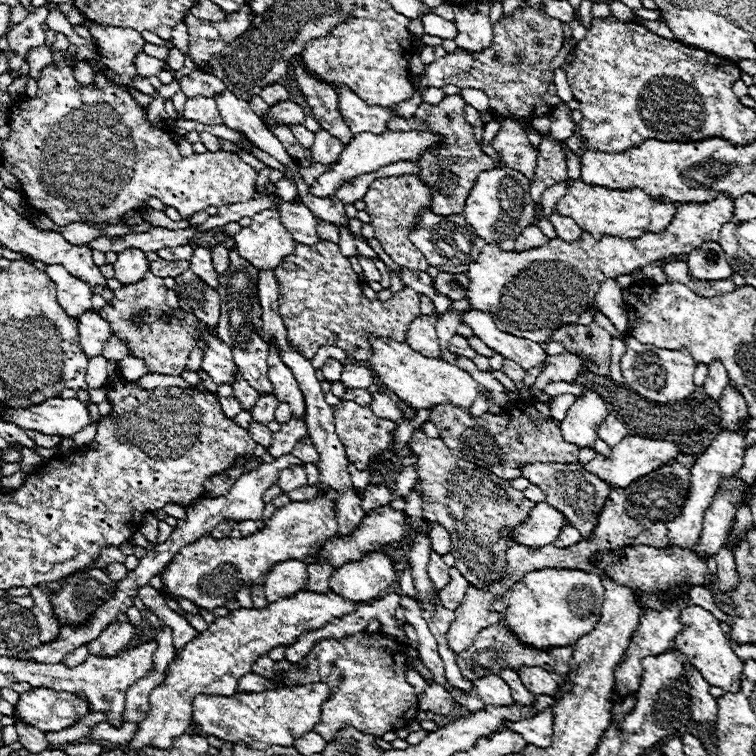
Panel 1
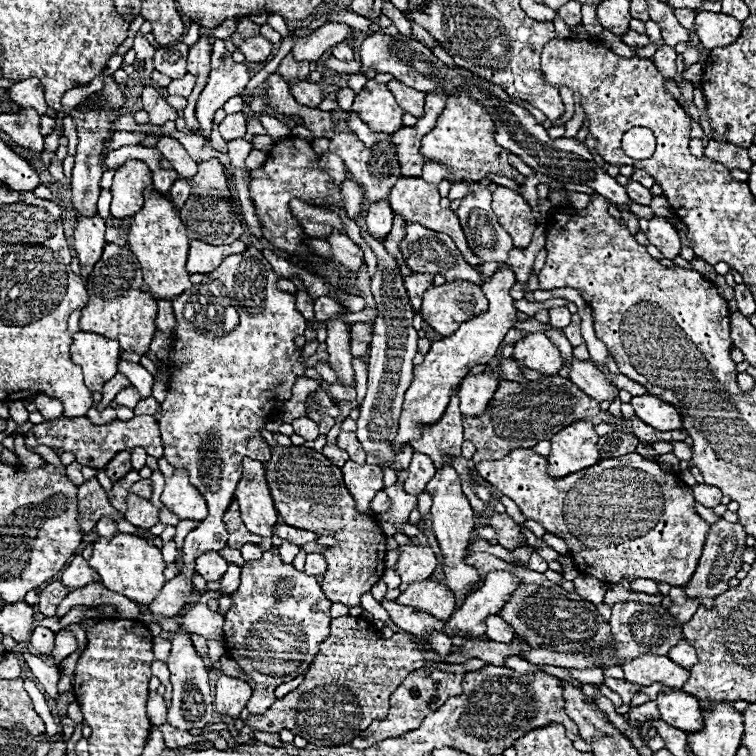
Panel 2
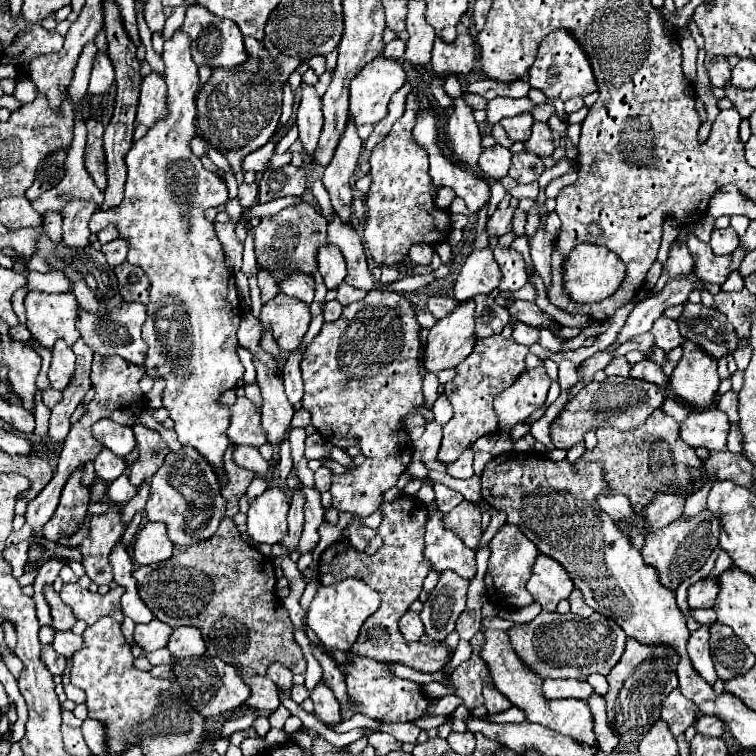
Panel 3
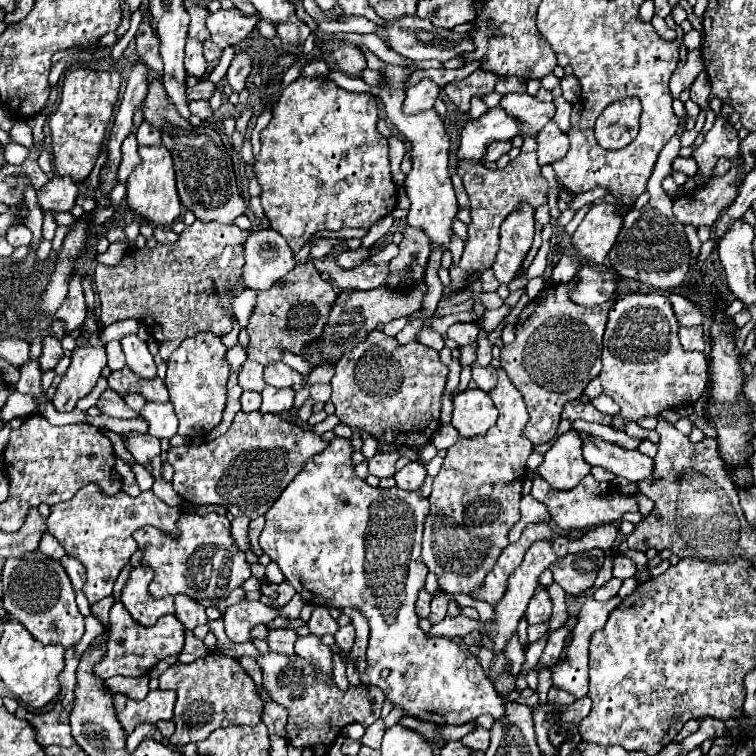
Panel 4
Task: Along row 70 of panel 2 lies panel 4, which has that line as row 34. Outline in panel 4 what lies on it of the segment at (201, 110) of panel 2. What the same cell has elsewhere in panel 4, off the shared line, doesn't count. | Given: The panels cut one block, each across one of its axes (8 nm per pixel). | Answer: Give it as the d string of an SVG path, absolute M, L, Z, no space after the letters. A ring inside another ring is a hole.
M232 8L208 14L206 28L210 30L212 40L220 48L228 48L228 46L238 46L254 30L256 22L258 22L256 16L244 18L236 8Z

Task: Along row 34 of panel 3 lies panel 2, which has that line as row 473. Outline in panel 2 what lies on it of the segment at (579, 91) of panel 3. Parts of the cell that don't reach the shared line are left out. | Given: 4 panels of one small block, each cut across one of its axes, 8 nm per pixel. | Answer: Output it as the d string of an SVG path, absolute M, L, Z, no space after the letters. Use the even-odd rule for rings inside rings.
M586 420L572 422L554 434L550 440L550 454L546 456L548 476L562 478L598 464L600 454L596 450L596 442L598 436L594 432L594 426Z

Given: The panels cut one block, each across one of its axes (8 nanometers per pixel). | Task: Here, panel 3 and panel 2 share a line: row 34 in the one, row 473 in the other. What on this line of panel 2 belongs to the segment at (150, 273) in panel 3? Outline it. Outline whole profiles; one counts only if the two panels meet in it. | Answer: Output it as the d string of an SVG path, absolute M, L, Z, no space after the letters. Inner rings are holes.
M174 468L174 474L166 478L164 492L160 496L162 504L178 514L180 520L204 520L208 516L204 496L190 484L186 470Z

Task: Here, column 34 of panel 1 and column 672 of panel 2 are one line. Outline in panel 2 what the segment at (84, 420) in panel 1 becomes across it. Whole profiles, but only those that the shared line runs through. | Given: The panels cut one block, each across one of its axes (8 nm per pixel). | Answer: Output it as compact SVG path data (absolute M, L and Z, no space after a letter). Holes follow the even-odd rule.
M652 394L644 396L634 396L630 400L636 416L646 422L648 426L660 430L660 432L670 432L670 430L682 430L682 416L672 404L662 402L660 398Z

